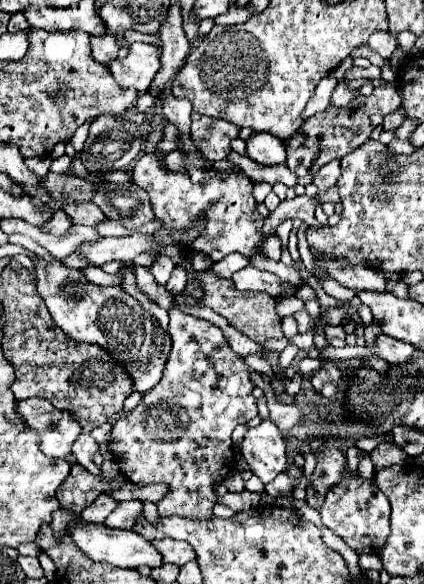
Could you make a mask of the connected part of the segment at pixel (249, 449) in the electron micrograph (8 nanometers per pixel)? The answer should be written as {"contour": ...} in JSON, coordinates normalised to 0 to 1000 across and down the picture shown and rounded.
{"contour":[[[637,717],[620,719],[599,735],[580,738],[566,772],[590,793],[594,810],[608,813],[618,827],[637,827],[679,800],[675,759]]]}

